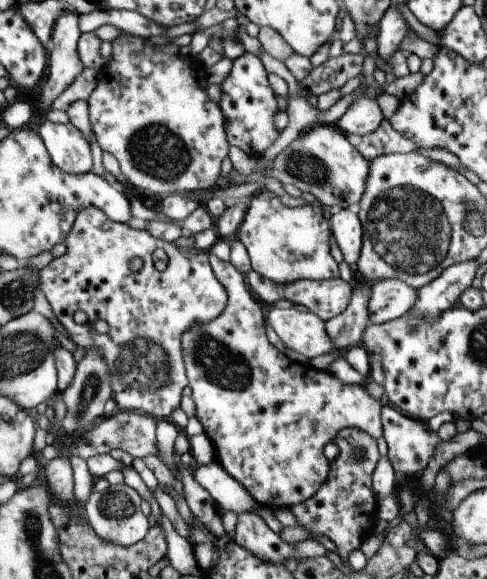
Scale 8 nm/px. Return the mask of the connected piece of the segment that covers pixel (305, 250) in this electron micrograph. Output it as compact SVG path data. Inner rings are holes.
M269 190L253 193L247 200L236 239L246 249L251 270L274 284L288 284L301 278L332 280L338 277L337 264L329 254L330 227L318 203L286 207Z

